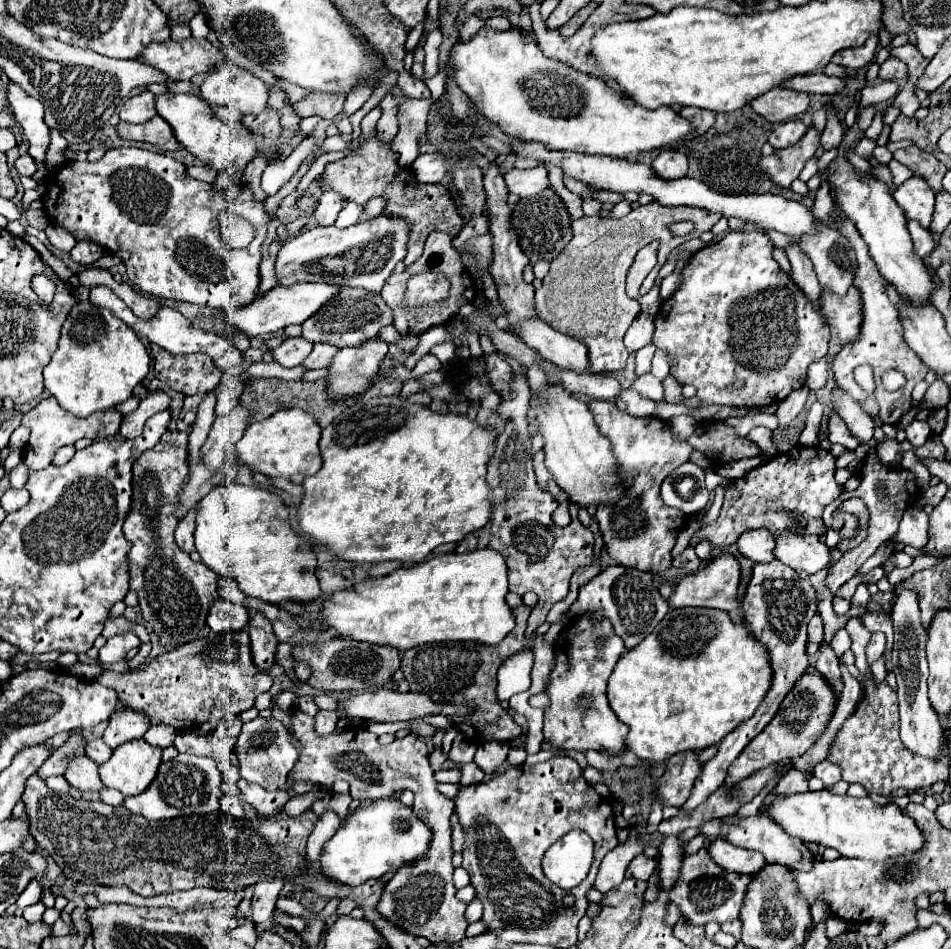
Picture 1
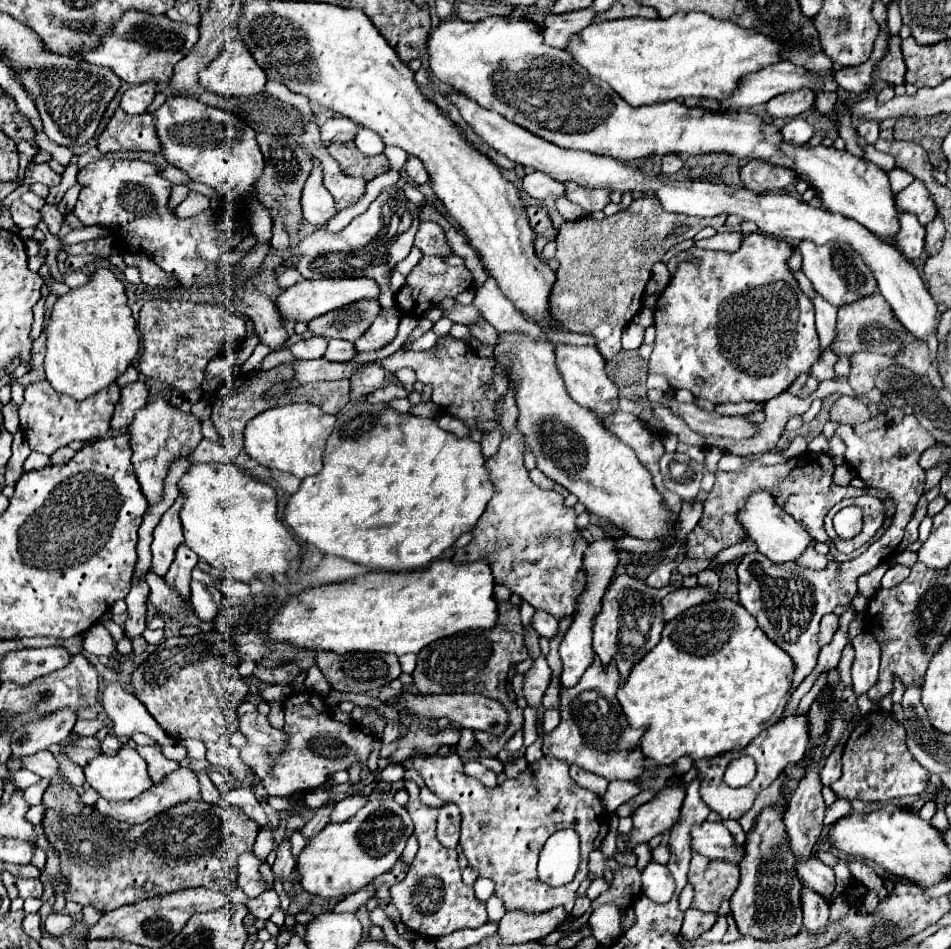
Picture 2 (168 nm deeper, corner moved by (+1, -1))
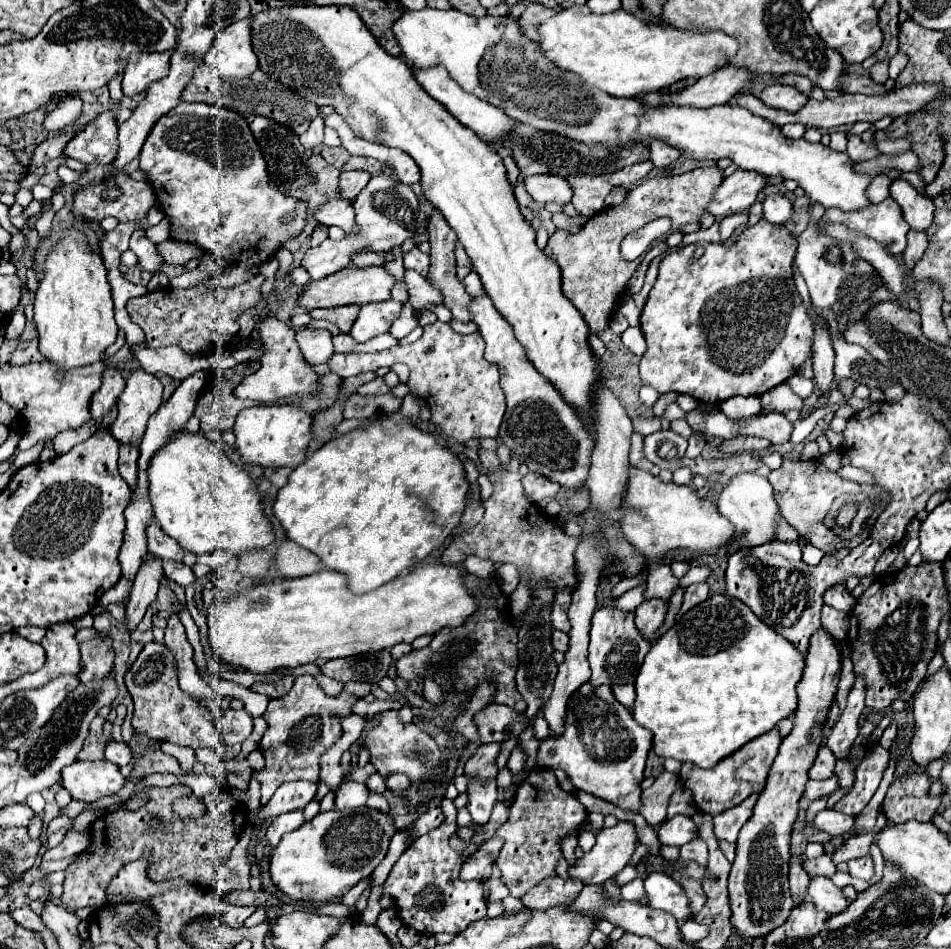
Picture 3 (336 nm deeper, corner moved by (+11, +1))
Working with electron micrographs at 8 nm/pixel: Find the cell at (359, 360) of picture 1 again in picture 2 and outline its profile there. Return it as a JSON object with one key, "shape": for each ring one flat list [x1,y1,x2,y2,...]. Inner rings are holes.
{"shape":[[378,317,370,329,354,343,356,351,376,351,376,349,382,349,386,347,398,333,398,323,400,319,398,317,390,317,390,319,384,319,384,317]]}

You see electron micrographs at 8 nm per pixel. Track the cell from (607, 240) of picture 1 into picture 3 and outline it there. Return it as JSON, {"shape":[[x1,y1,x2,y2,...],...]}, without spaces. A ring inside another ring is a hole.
{"shape":[[700,167,676,177,654,177,644,179,636,189,628,191,628,203,618,207,606,207,586,221,578,233,568,233,558,229,548,245,552,247,556,261,562,269,562,289,564,295,576,305,588,323,592,333,600,333,608,327,610,315,616,309,618,297,626,291,628,279,640,265,640,259,626,261,620,255,620,241,644,227,646,223,668,217,672,221,670,233,680,231,680,225,700,221,706,213,706,205,712,201,714,189,722,183,722,169]]}

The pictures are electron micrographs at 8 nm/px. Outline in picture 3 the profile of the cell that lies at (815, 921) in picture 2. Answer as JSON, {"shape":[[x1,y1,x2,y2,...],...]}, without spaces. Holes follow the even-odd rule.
{"shape":[[792,857,790,863,790,889,792,889,792,897,796,903,802,903,802,895,806,893,808,887,808,875,802,869,802,863,796,861,796,857]]}

